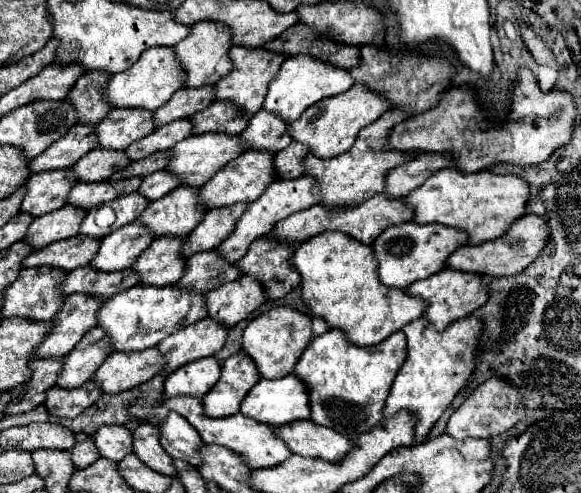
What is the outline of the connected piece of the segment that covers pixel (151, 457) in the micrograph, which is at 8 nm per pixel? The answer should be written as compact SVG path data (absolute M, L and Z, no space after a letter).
M144 423L134 429L134 455L138 455L150 469L174 477L174 459L158 445L158 425Z

